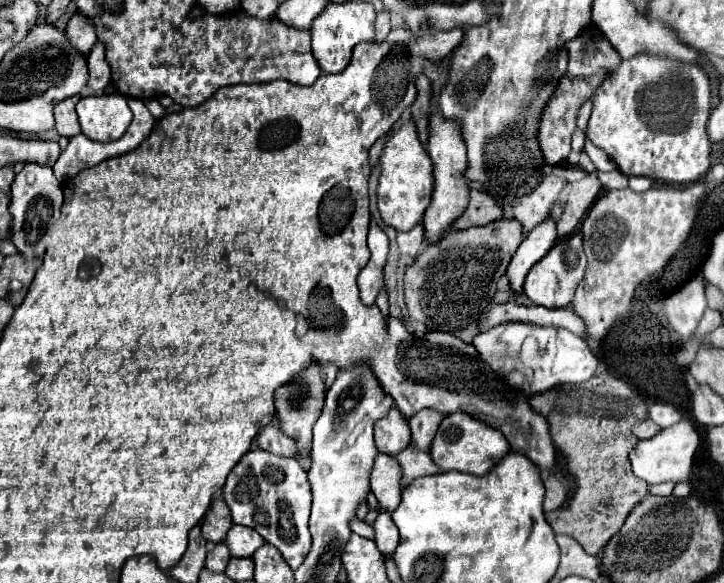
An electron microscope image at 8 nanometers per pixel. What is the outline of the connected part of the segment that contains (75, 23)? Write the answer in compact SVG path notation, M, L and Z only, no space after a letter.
M76 13L66 25L66 37L76 51L88 55L88 51L96 43L96 29L84 15Z

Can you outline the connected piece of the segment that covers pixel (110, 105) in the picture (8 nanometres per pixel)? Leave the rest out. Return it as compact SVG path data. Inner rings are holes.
M88 95L76 105L82 133L100 143L116 141L132 121L132 111L124 95Z

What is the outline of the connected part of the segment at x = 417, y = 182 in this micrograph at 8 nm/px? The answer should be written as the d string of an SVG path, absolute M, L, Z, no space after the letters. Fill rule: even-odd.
M412 119L402 123L386 141L380 155L380 165L382 169L376 187L378 211L386 225L394 227L396 231L410 231L414 225L422 221L422 215L430 205L432 191L434 191L434 165L428 153L424 151L422 143L418 141Z

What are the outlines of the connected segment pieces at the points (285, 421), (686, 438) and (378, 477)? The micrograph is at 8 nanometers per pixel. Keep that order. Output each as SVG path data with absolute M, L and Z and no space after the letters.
M312 363L312 367L306 367L304 371L300 371L290 383L278 387L278 391L274 395L276 419L280 421L280 429L296 441L298 457L302 457L302 459L310 459L312 427L314 427L316 419L320 417L320 411L322 411L322 405L324 405L324 395L326 395L326 387L324 387L324 381L322 381L320 363Z
M680 421L672 427L660 429L660 433L656 433L652 439L644 439L636 443L634 451L630 453L632 471L648 485L658 485L664 481L674 481L674 483L686 481L690 477L690 467L696 449L698 449L698 433L694 431L690 421Z
M378 453L370 475L370 487L380 506L390 513L394 512L401 502L401 478L402 471L396 457Z

